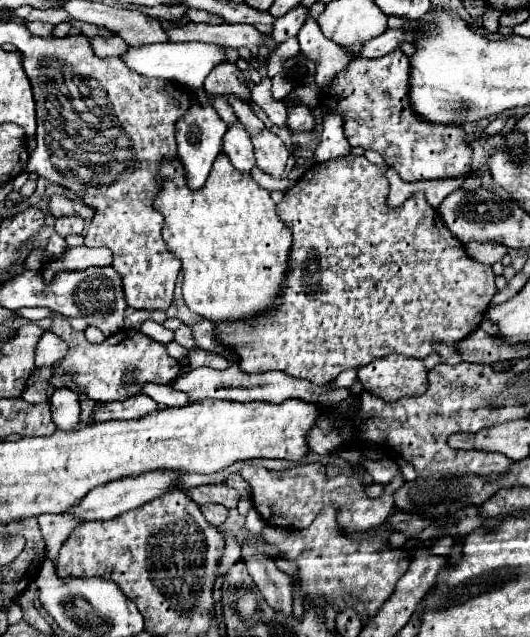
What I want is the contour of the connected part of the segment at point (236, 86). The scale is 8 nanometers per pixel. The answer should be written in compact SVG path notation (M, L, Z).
M234 63L218 65L204 79L204 91L212 93L212 95L234 95L234 97L240 97L246 103L252 103L248 79Z

